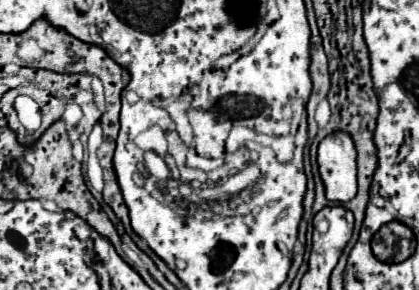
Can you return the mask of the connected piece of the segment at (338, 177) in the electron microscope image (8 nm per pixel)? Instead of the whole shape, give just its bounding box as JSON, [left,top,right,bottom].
[318,132,356,202]

